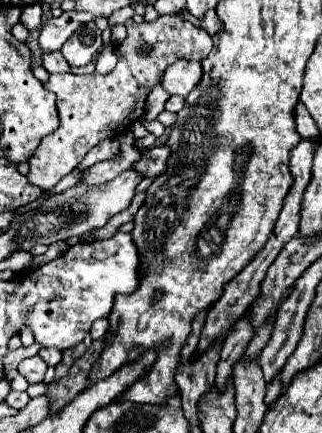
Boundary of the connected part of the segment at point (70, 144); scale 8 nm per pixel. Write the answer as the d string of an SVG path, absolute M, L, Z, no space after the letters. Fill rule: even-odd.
M160 17L154 23L134 23L126 21L128 37L122 45L116 47L118 63L114 71L106 75L74 75L60 73L50 75L44 87L58 97L58 113L60 127L42 139L36 153L30 157L30 173L28 179L32 185L48 191L52 189L64 175L78 167L84 155L104 141L106 137L116 137L126 131L126 127L138 121L144 115L144 105L150 89L160 81L164 69L172 65L180 57L190 57L192 61L202 61L208 51L212 51L212 37L194 25L176 25L174 17ZM144 45L152 45L154 51L142 53Z

